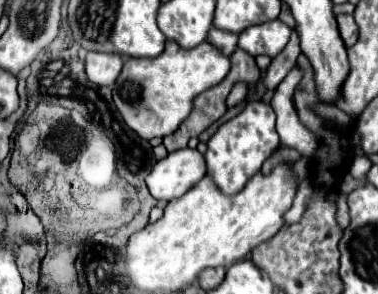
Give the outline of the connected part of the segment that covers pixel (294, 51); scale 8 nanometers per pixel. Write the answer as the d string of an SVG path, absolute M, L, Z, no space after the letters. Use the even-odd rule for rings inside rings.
M293 29L291 41L285 45L283 53L279 53L279 55L271 61L271 65L269 65L269 69L267 69L267 75L265 75L265 85L267 85L267 89L275 89L275 87L283 81L283 77L295 67L295 61L297 61L297 55L299 55L299 53L301 53L301 51L299 51L299 35L297 35L297 31Z

